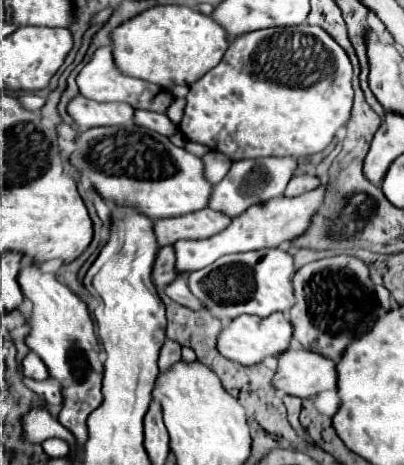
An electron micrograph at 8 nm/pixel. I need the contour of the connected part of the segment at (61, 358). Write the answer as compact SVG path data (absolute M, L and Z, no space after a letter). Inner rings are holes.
M24 265L18 275L22 293L32 301L30 315L30 335L26 337L26 345L34 351L44 365L48 367L50 377L54 377L62 385L62 411L58 421L74 433L76 447L84 447L88 437L86 419L88 415L100 407L102 403L102 361L100 347L94 335L94 323L86 305L66 287L62 285L54 273L44 273L34 265Z

